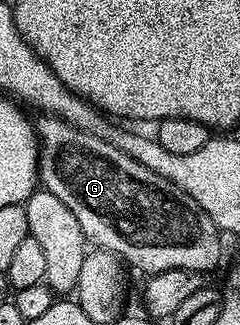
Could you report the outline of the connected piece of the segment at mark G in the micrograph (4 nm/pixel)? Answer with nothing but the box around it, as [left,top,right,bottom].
[36,116,223,275]

